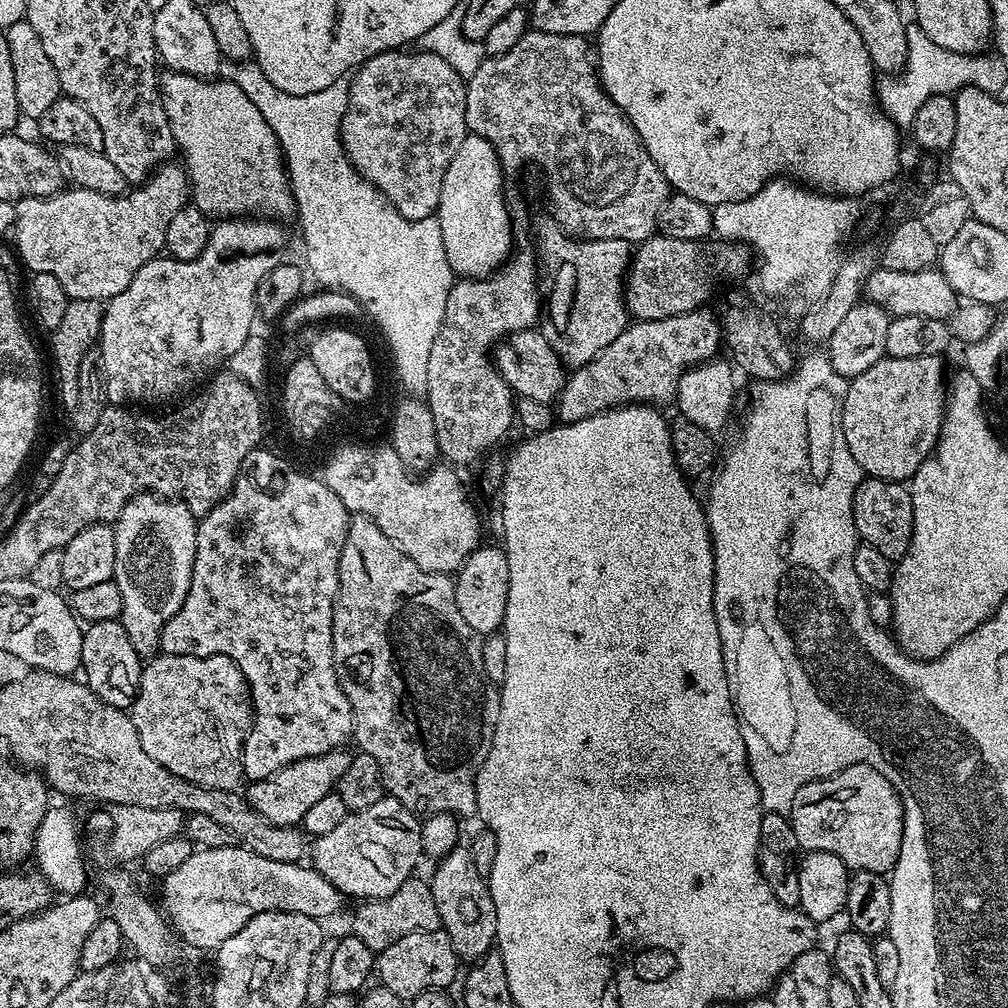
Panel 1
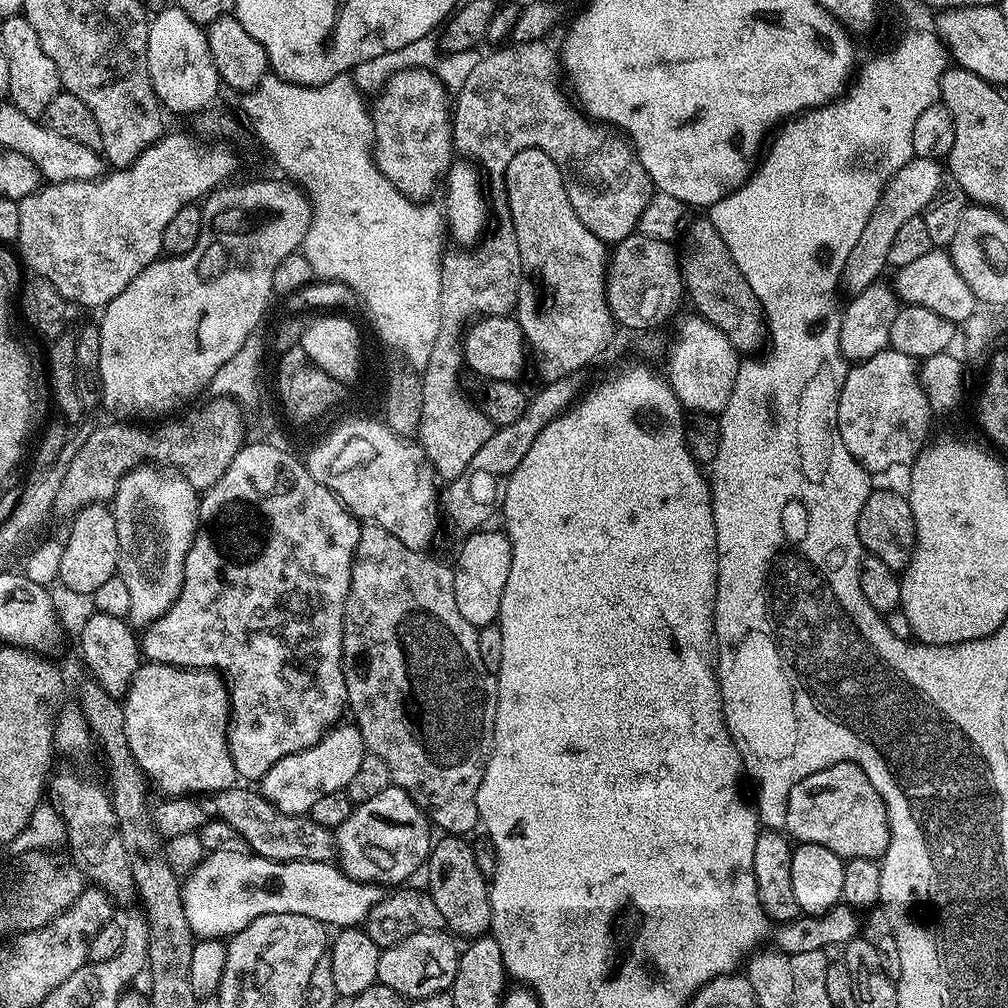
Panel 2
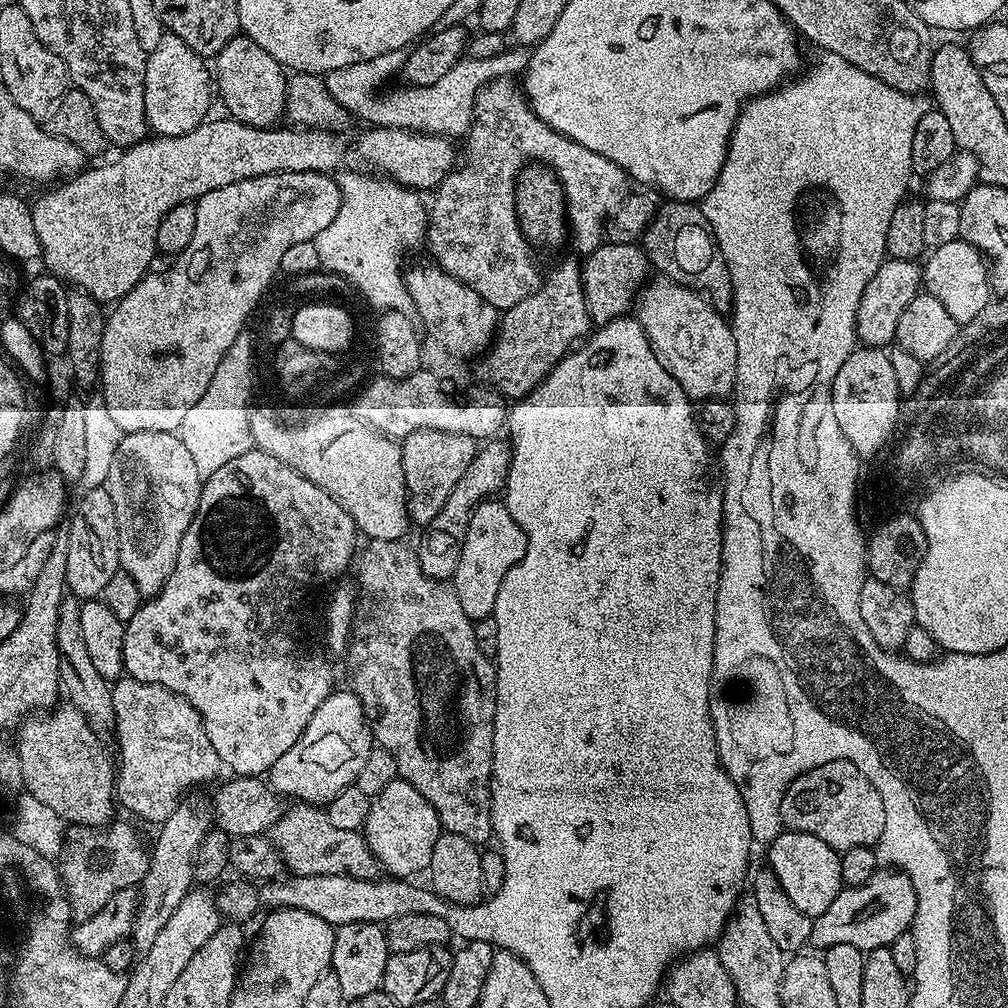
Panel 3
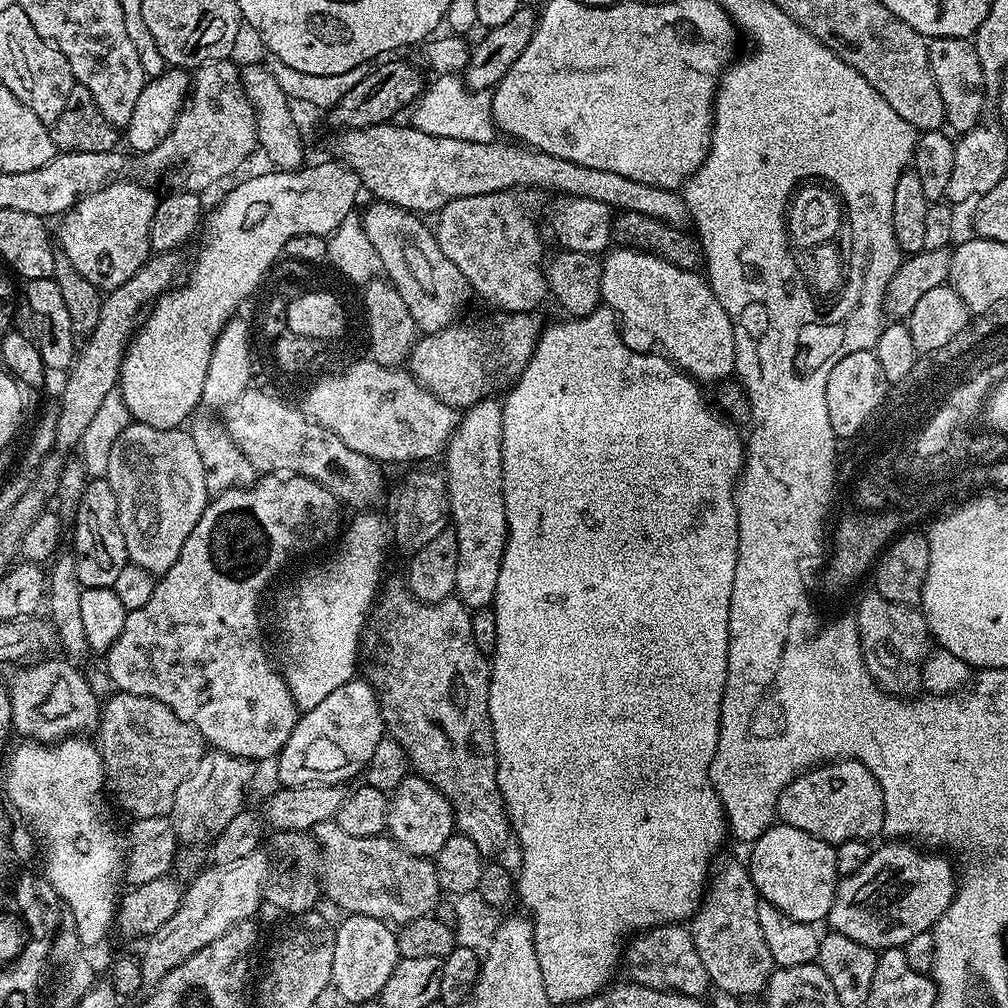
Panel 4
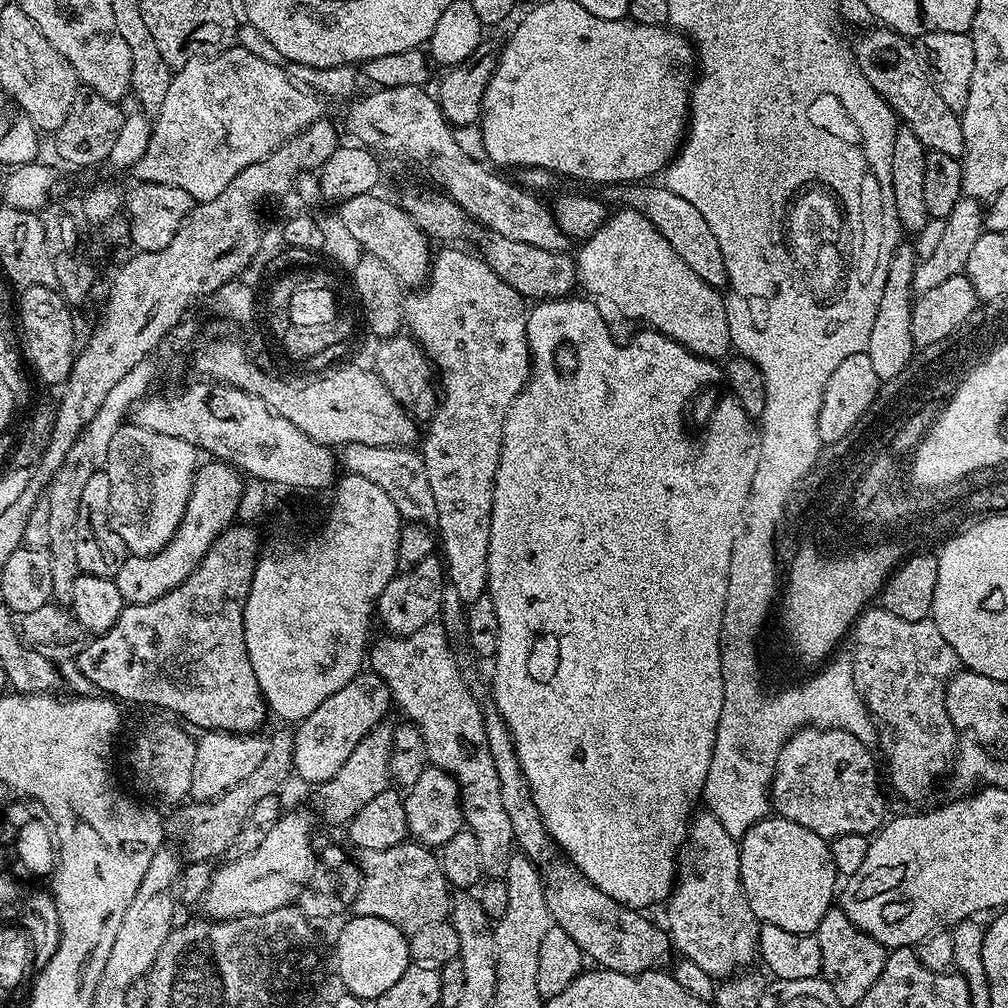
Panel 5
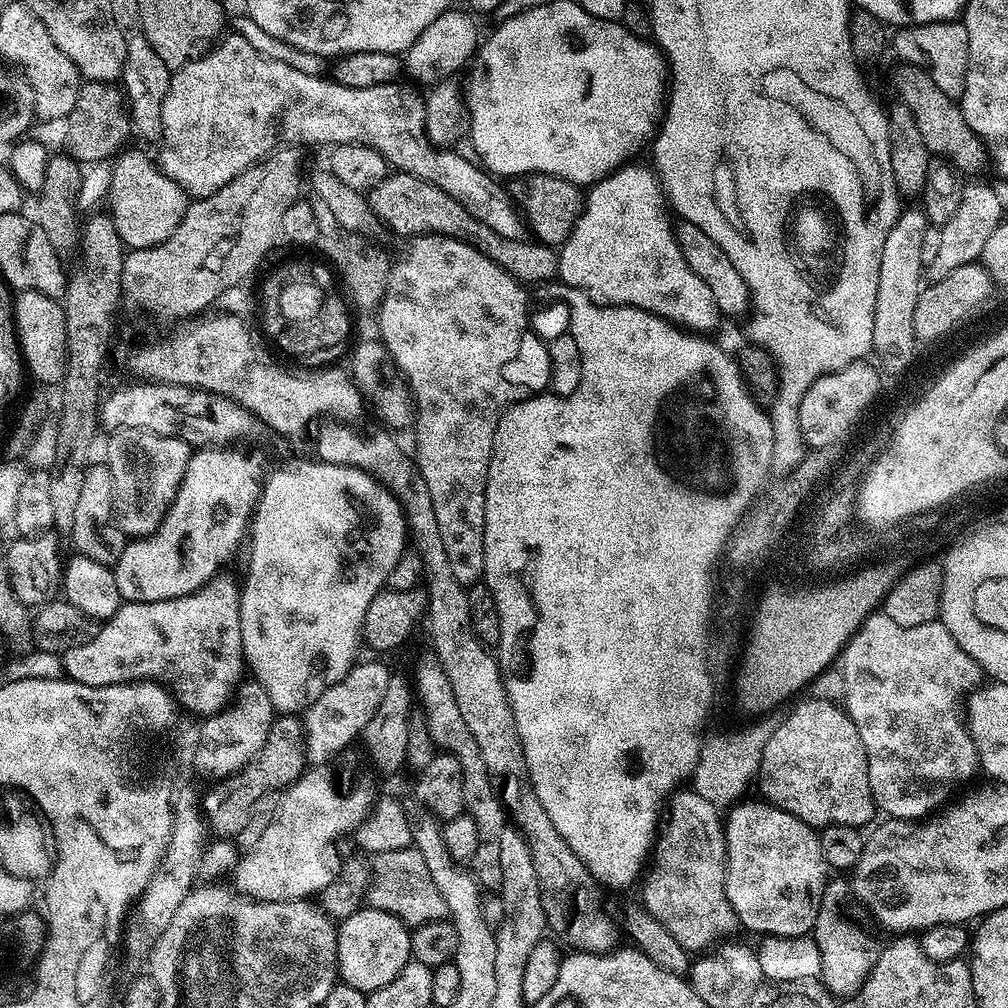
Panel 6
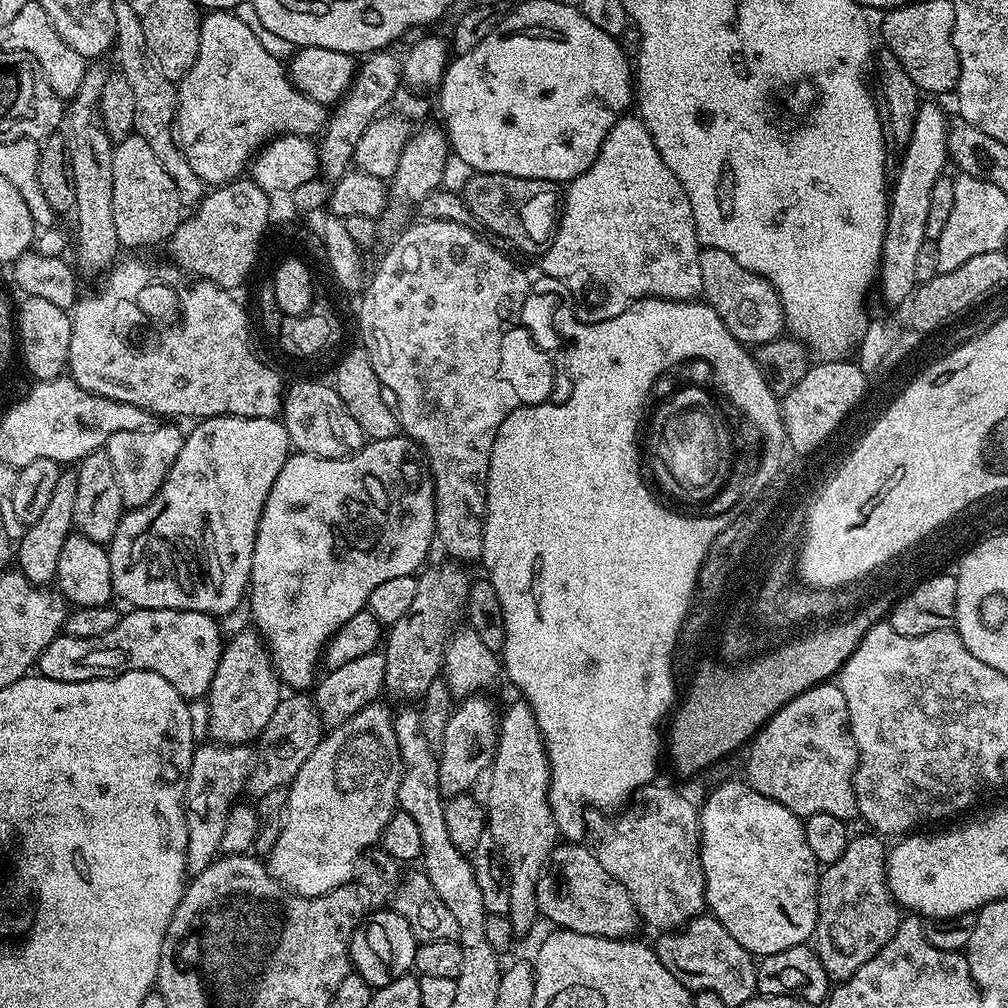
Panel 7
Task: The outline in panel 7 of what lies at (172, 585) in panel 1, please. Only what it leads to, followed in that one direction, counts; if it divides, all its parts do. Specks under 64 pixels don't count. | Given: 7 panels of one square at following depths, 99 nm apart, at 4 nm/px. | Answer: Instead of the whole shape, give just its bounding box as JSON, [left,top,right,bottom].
[106,422,185,509]

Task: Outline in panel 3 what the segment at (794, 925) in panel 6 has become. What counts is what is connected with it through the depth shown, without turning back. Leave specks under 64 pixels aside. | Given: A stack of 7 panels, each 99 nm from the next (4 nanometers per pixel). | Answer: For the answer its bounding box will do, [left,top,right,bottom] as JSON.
[766,831,845,918]

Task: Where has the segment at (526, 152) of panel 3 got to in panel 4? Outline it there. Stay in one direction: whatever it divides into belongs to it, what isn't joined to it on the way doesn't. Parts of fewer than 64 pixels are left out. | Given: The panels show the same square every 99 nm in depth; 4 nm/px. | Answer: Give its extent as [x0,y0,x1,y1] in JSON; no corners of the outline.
[434,190,550,314]

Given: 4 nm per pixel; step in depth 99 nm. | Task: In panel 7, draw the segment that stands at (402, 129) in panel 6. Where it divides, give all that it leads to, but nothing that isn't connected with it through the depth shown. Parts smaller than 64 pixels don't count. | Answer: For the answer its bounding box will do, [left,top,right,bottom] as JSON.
[174,10,330,186]

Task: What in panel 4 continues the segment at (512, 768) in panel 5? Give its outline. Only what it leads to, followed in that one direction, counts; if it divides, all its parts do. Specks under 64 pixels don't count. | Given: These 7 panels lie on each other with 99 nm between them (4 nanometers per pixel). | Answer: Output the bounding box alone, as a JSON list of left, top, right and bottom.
[622,923,710,998]

